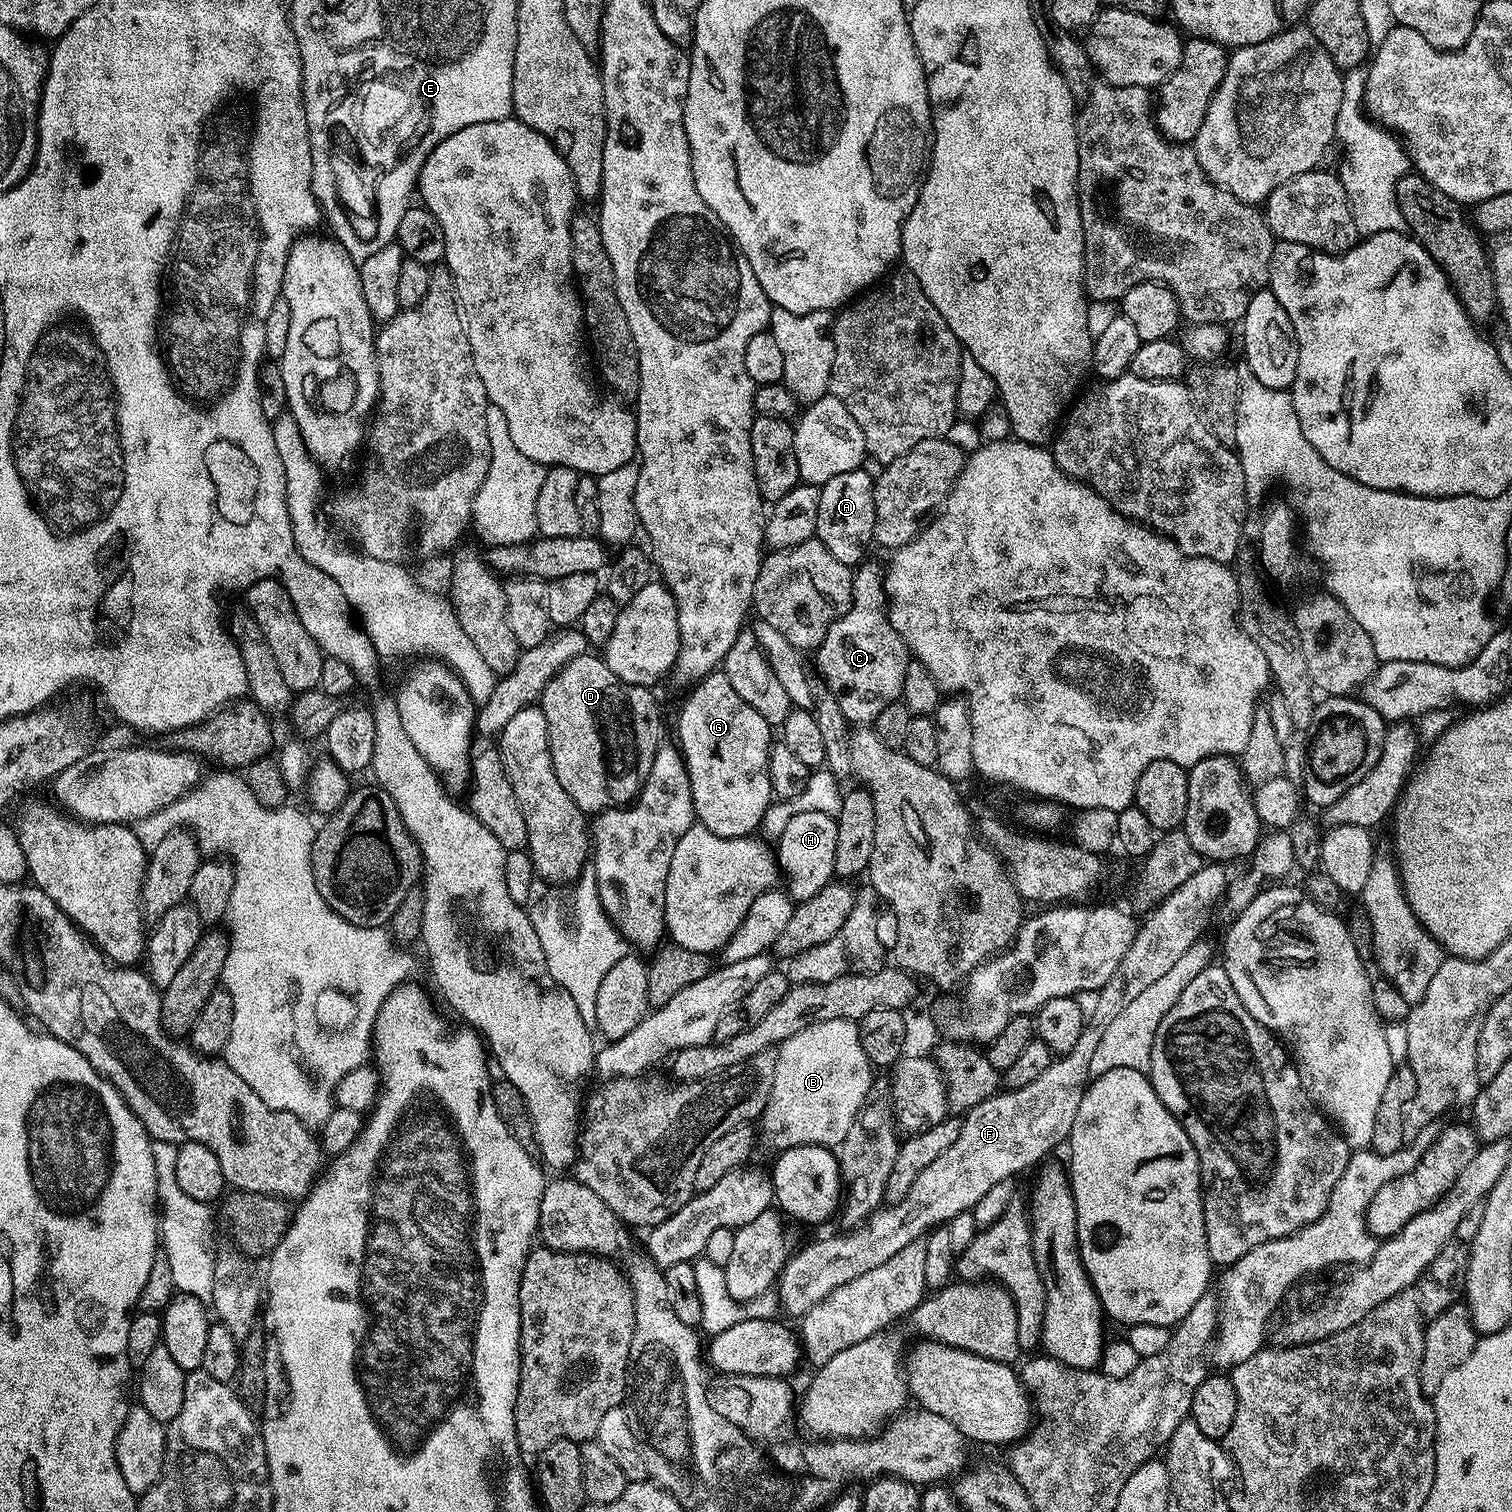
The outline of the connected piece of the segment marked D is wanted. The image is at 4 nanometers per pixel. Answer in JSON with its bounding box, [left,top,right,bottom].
[538,654,660,814]

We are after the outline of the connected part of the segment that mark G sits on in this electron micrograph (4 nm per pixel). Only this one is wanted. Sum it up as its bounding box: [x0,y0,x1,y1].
[675,670,774,838]

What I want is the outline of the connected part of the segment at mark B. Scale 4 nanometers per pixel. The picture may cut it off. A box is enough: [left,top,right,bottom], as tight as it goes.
[758,1018,874,1153]

